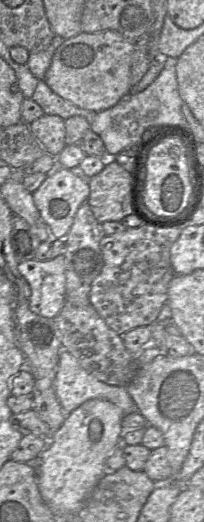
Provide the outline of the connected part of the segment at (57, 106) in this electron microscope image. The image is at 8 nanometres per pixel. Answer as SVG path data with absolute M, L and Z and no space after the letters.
M44 80L38 83L32 99L40 105L44 114L60 116L64 120L72 116L81 116L89 121L97 114L95 111L81 109L63 99L51 90Z

